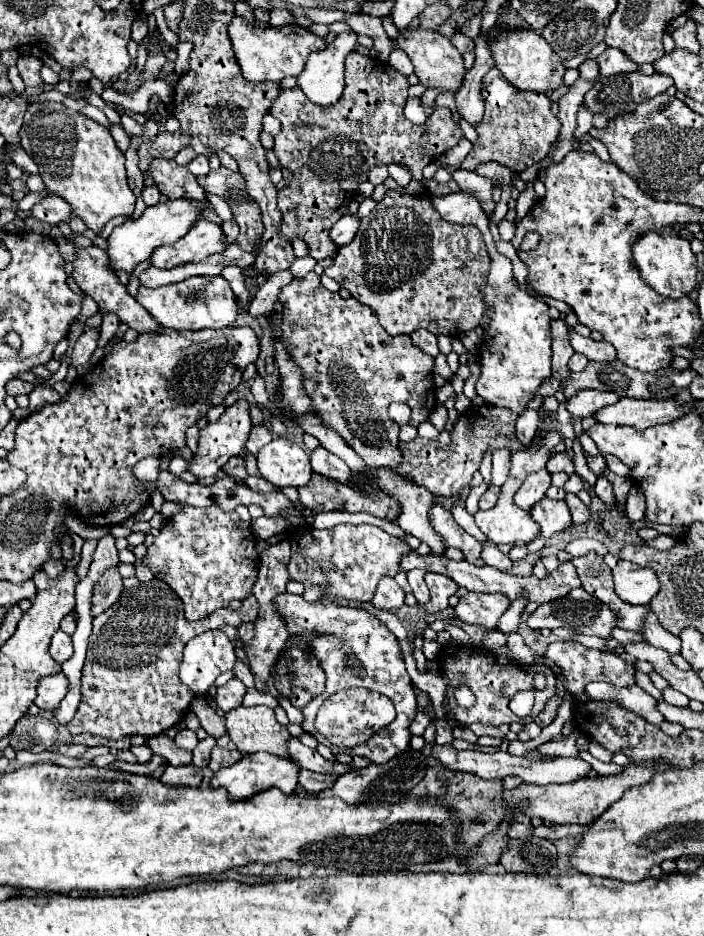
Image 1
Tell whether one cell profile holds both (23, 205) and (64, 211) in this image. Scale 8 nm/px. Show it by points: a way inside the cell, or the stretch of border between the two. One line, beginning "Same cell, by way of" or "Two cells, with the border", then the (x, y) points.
Two cells, with the border (30, 212), (34, 204), (43, 200), (48, 194), (51, 194)

